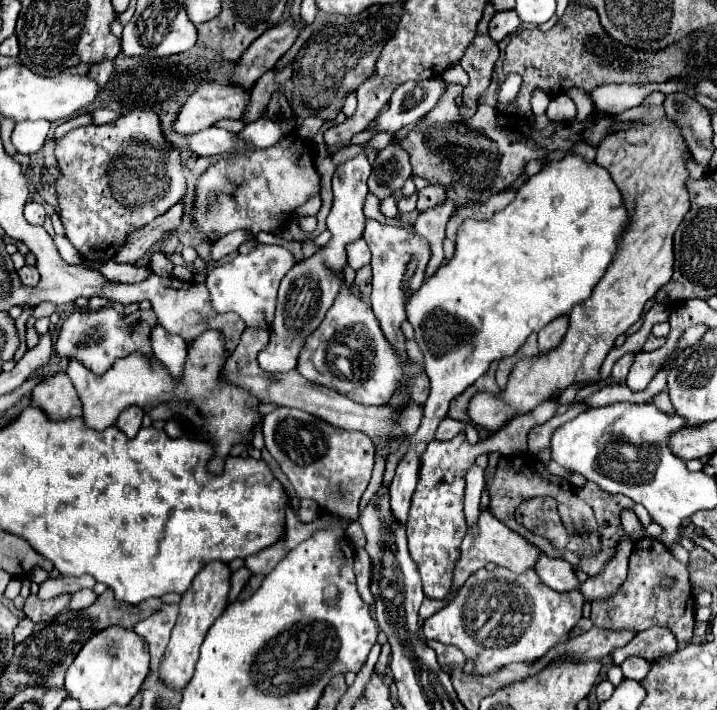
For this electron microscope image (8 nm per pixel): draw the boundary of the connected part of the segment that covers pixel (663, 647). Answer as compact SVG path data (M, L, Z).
M649 628L633 636L633 640L611 652L613 664L619 666L627 656L641 656L645 660L659 660L661 656L671 656L677 650L677 640L667 628Z

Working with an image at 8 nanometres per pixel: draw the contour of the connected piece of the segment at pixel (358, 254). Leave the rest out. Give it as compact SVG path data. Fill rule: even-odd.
M357 240L355 244L349 244L349 248L347 248L347 262L349 262L349 266L353 270L359 270L361 266L369 264L369 260L371 260L371 252L369 252L365 240Z

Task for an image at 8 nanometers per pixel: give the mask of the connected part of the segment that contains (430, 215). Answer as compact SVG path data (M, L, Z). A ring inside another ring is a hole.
M447 200L447 202L443 202L443 204L439 204L439 206L435 206L435 208L427 208L427 210L423 210L419 216L417 216L417 220L415 220L415 224L413 224L413 228L415 228L415 232L417 234L421 234L421 236L425 236L427 240L429 240L429 244L431 244L431 260L429 260L429 264L427 264L427 276L431 276L431 274L435 274L435 270L439 268L439 264L443 262L443 238L445 238L445 224L447 224L447 220L449 220L449 216L455 212L455 206L453 206L453 202L451 200Z

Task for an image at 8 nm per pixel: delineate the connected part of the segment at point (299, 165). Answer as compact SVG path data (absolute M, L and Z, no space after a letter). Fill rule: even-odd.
M287 134L271 148L235 152L209 166L195 182L195 208L191 210L191 218L203 236L215 232L215 236L221 238L227 232L245 230L249 234L247 240L255 240L259 232L275 232L289 222L295 208L305 204L313 194L319 194L315 148L297 134Z

